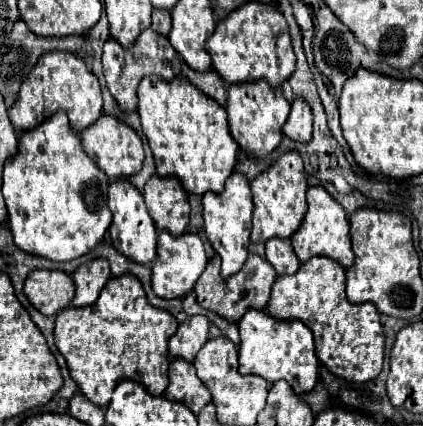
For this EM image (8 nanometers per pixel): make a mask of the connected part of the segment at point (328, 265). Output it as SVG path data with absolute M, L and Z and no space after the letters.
M313 257L301 263L299 271L289 277L277 277L273 283L267 313L277 319L299 319L315 337L317 359L337 377L365 383L375 379L383 367L385 337L381 315L373 303L355 305L345 295L345 267L329 257Z

